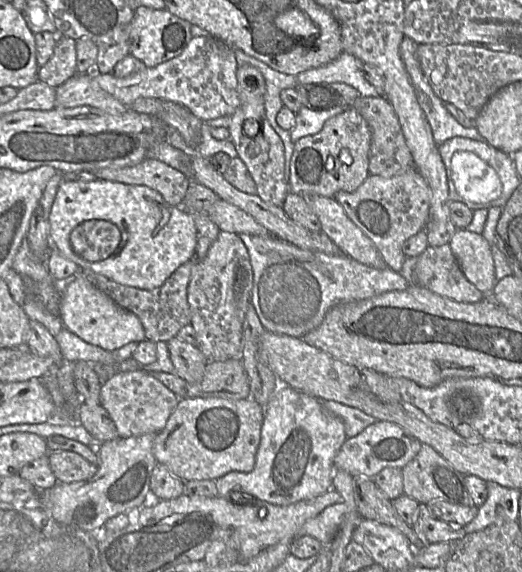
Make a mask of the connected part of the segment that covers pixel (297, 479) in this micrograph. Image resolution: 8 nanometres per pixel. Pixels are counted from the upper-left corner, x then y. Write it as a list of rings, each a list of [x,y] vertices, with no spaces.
[[[280,385],[273,396],[270,398],[266,406],[264,407],[264,419],[261,428],[261,439],[260,444],[256,453],[255,458],[255,466],[250,472],[239,472],[239,471],[231,471],[222,477],[216,480],[218,495],[224,497],[226,499],[232,498],[230,491],[241,491],[244,493],[248,493],[254,497],[254,499],[258,499],[261,501],[266,501],[276,505],[289,505],[292,503],[296,503],[302,500],[307,500],[318,495],[321,495],[330,489],[332,489],[333,485],[333,475],[335,472],[334,469],[334,458],[340,450],[341,446],[346,441],[347,436],[345,434],[345,426],[343,421],[329,412],[323,405],[322,401],[318,398],[315,398],[311,395],[300,392],[292,387],[286,385]]]

